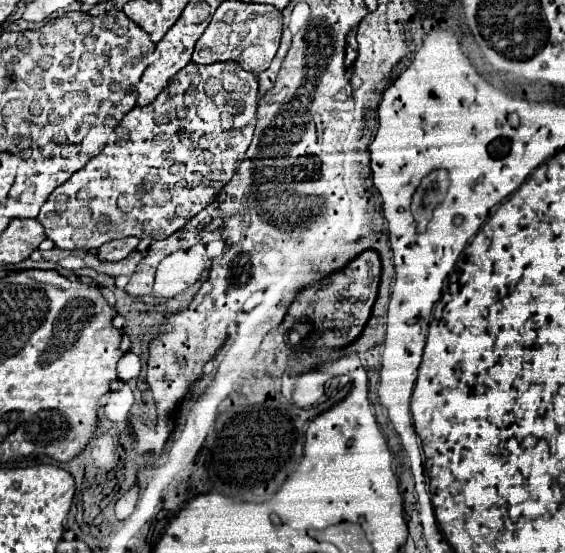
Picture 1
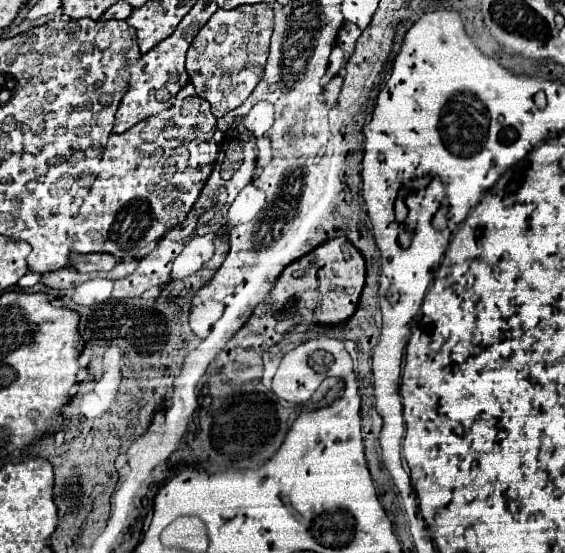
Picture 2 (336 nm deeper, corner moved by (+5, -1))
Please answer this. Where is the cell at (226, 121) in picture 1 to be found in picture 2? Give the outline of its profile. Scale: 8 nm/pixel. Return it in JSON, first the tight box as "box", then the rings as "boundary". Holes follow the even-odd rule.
{"box":[67,83,219,259],"boundary":[[[187,83],[187,87],[179,91],[177,101],[169,111],[149,117],[121,135],[111,135],[105,143],[107,147],[103,147],[105,149],[99,165],[93,169],[83,203],[79,203],[79,211],[75,213],[67,231],[69,251],[81,254],[109,253],[119,259],[135,259],[143,247],[161,239],[169,229],[179,225],[191,211],[213,171],[219,149],[213,139],[215,123],[217,119],[213,117],[209,103],[197,97],[193,85]]]}

